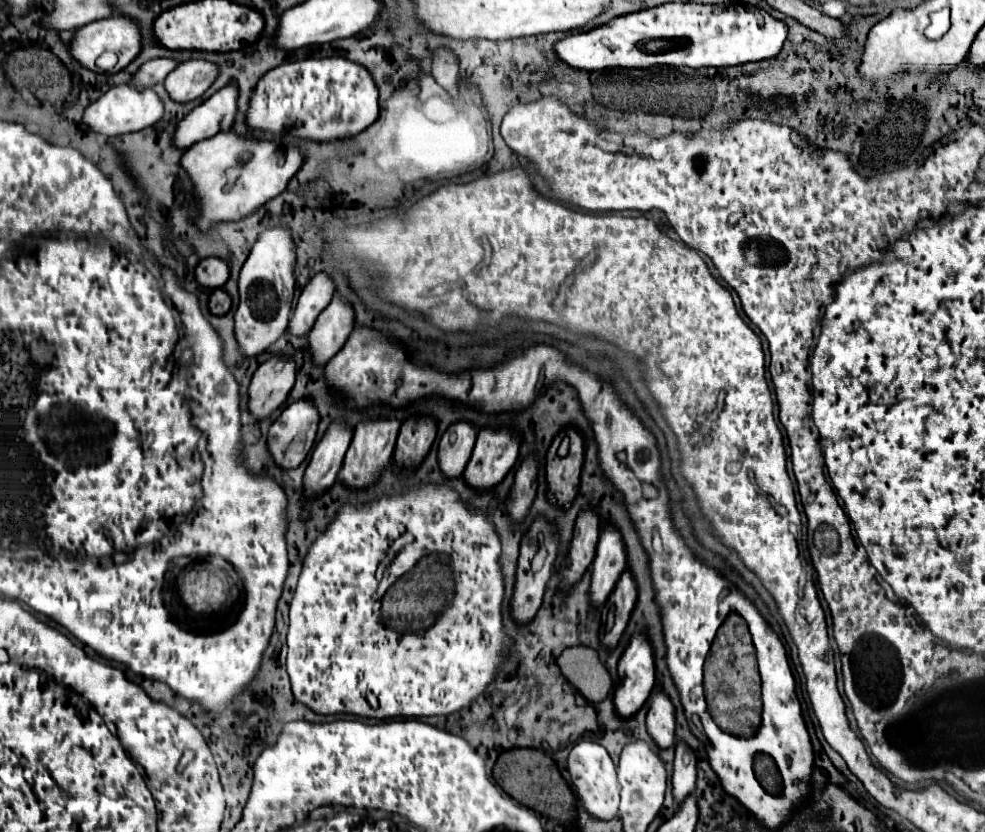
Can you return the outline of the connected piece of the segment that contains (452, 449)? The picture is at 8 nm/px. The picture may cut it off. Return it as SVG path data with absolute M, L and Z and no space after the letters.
M453 424L439 442L439 468L445 474L445 478L457 478L471 456L471 450L475 446L475 430L465 424Z

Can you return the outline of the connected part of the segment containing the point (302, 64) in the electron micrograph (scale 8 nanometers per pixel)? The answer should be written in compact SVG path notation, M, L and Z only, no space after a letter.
M333 56L285 62L261 76L249 100L247 124L273 136L289 134L313 142L333 142L363 132L377 116L377 86L371 74L351 60Z

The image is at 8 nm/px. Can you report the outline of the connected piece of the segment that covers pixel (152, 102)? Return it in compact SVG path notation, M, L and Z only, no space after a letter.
M123 84L123 86L111 88L99 100L89 104L87 110L83 112L83 122L91 130L101 132L105 136L119 136L119 134L139 132L139 130L143 130L147 126L153 126L161 116L163 116L163 104L161 104L159 96L153 90L147 88L143 92L137 92L133 86Z

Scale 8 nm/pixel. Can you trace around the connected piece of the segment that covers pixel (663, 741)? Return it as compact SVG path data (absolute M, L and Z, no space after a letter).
M661 692L651 694L651 708L647 712L647 732L653 742L665 750L675 742L675 710L669 698Z

